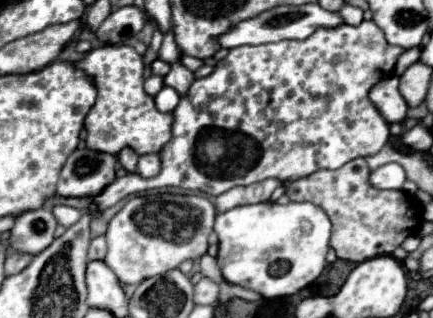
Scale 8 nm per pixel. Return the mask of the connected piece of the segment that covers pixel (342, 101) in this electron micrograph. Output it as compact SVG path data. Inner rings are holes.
M363 20L357 26L335 26L335 30L315 30L315 34L305 40L281 40L275 44L229 50L209 76L191 84L171 112L171 140L159 152L161 172L155 178L143 178L139 174L117 178L95 200L105 210L125 196L163 186L219 196L235 186L247 186L267 178L295 182L317 170L337 170L355 158L373 156L387 144L391 134L389 124L369 100L369 92L379 80L393 76L397 58L403 52L405 50L391 46L383 38L383 32L373 20Z

